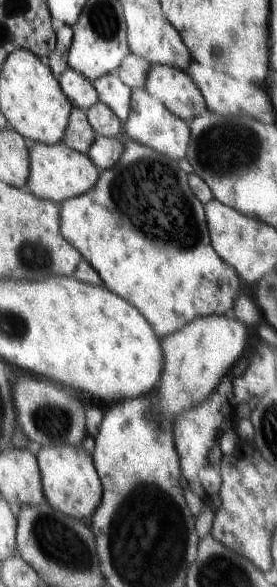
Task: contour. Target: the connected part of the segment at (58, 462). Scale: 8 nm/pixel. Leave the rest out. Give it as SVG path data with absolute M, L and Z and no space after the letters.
M65 444L64 446L40 447L36 454L39 466L45 500L51 504L56 510L63 512L65 515L74 517L75 519L89 519L99 509L99 502L102 500L103 484L97 475L95 465L91 457L91 449L89 445L81 447L81 445Z

